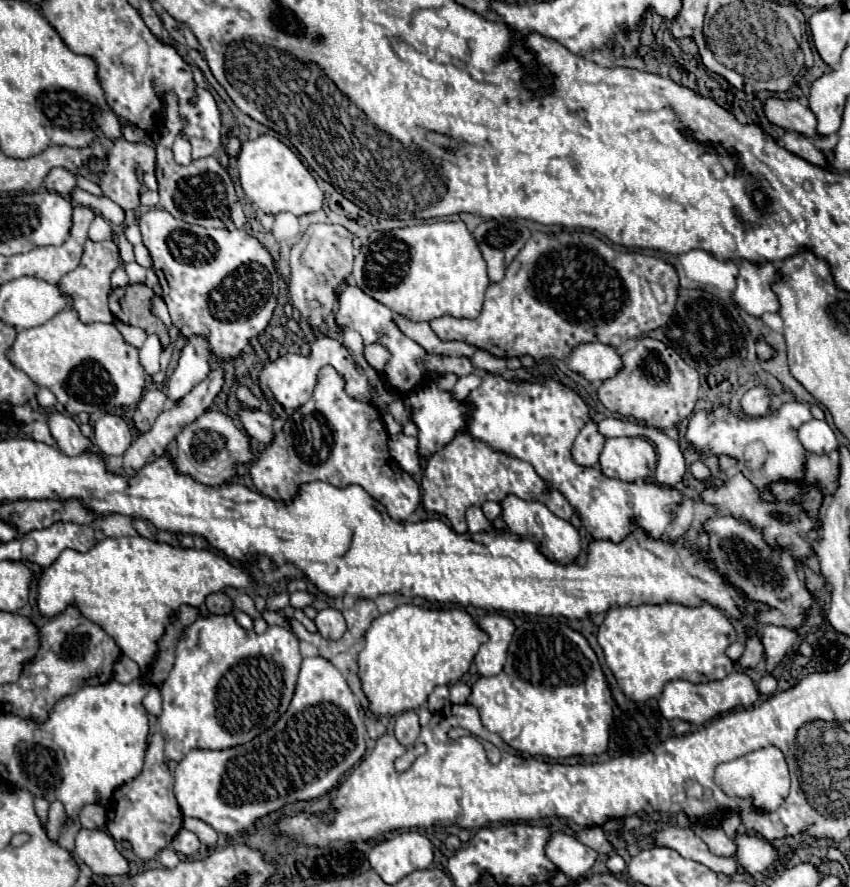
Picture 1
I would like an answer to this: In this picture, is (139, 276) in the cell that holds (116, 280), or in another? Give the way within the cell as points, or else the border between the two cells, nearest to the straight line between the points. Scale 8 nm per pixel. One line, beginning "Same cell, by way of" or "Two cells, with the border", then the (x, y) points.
Two cells, with the border (124, 264), (125, 271), (129, 276), (130, 284)

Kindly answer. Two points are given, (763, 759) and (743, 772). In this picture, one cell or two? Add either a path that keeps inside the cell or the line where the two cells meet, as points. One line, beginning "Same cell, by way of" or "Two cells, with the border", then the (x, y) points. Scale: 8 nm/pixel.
Same cell, by way of (744, 779)

